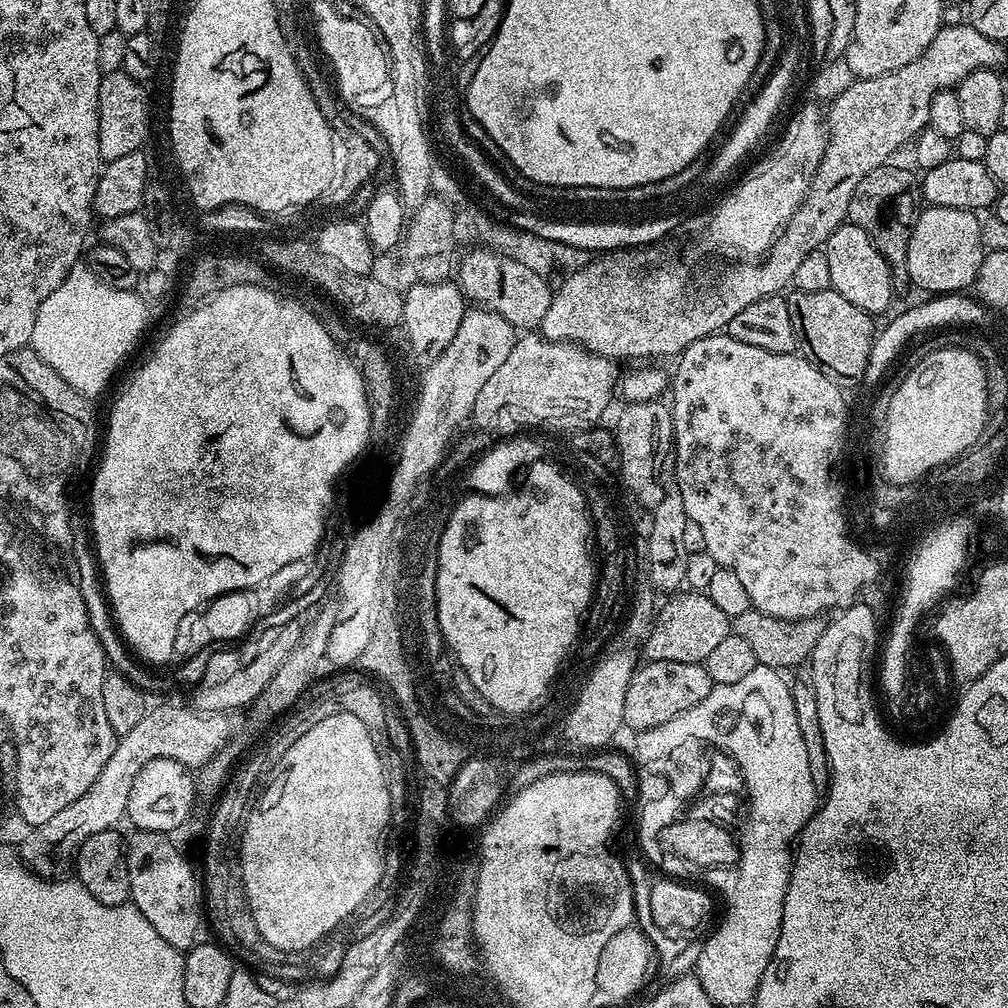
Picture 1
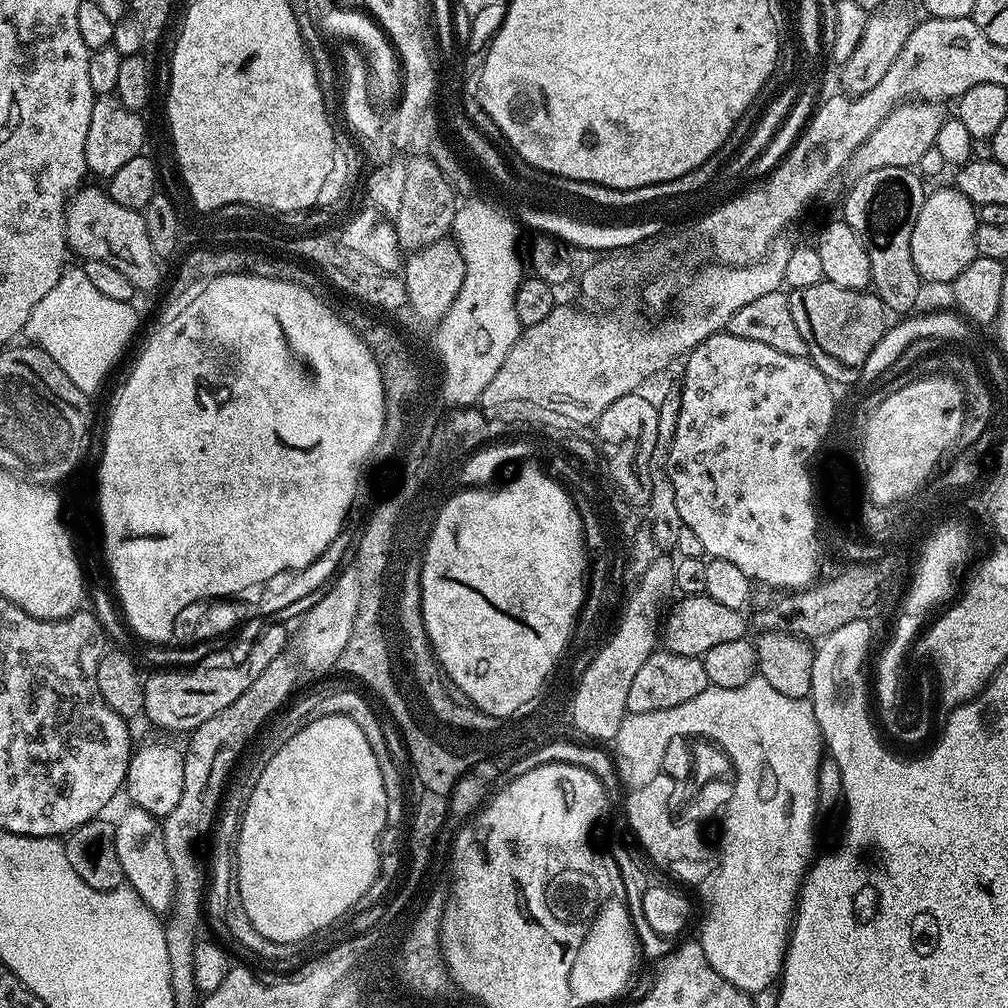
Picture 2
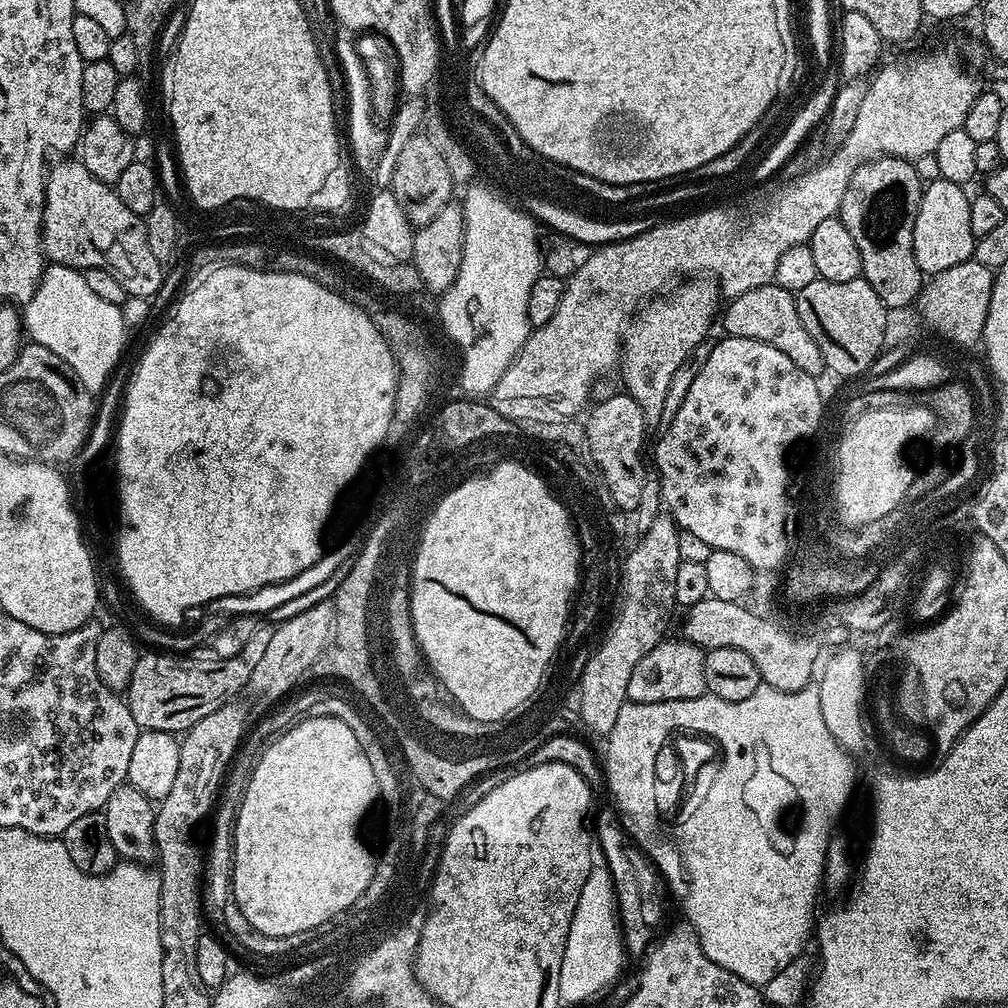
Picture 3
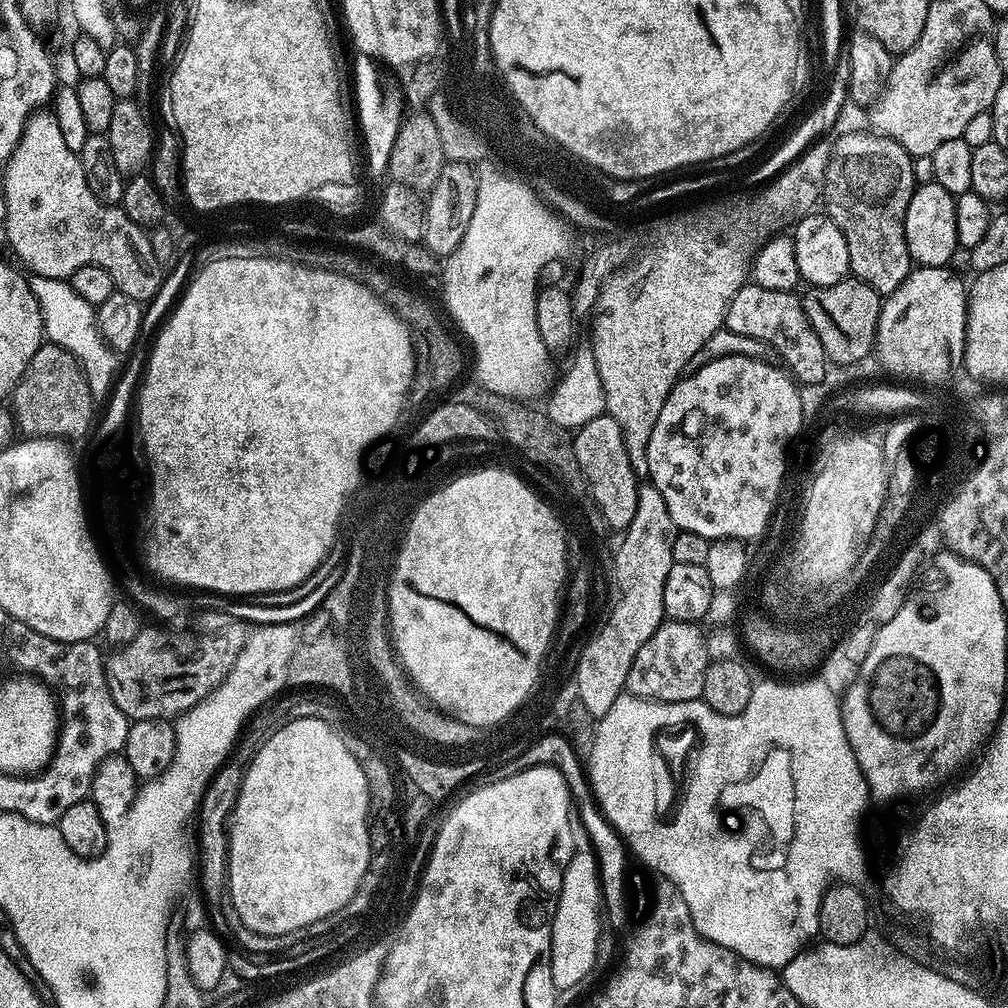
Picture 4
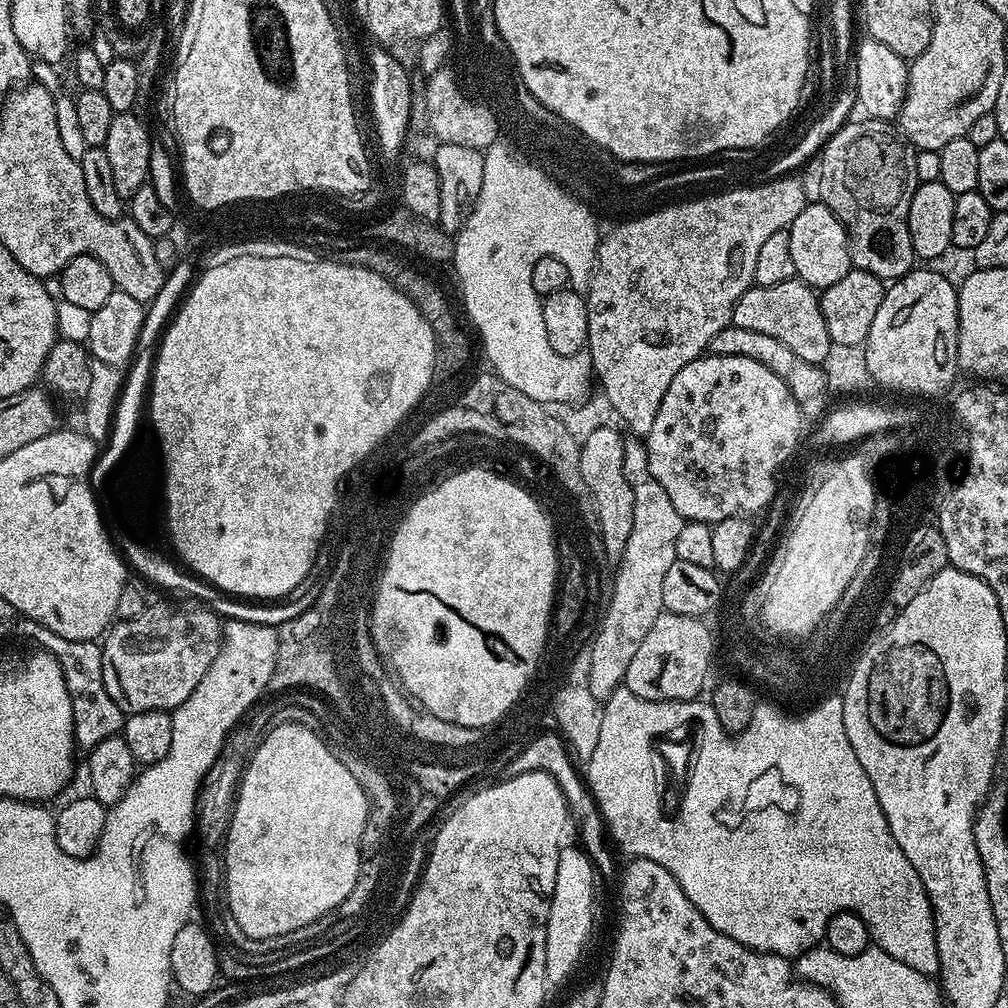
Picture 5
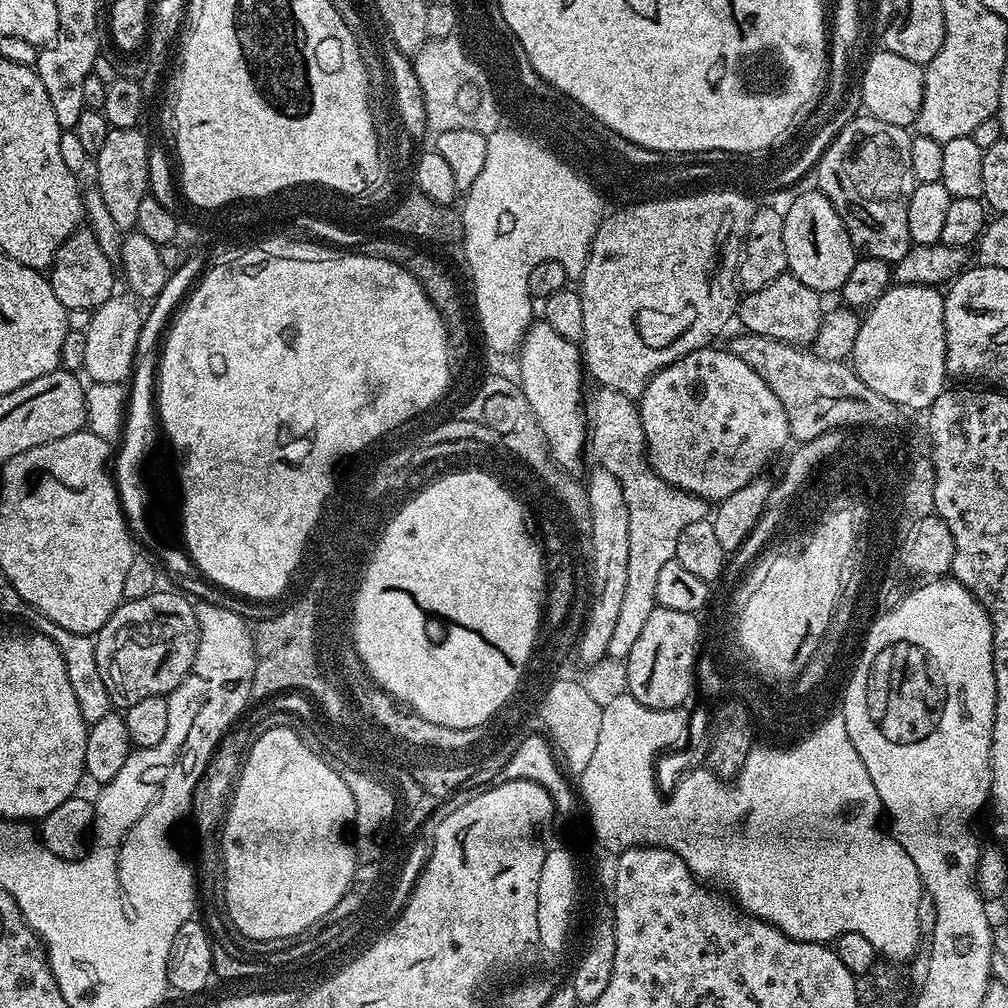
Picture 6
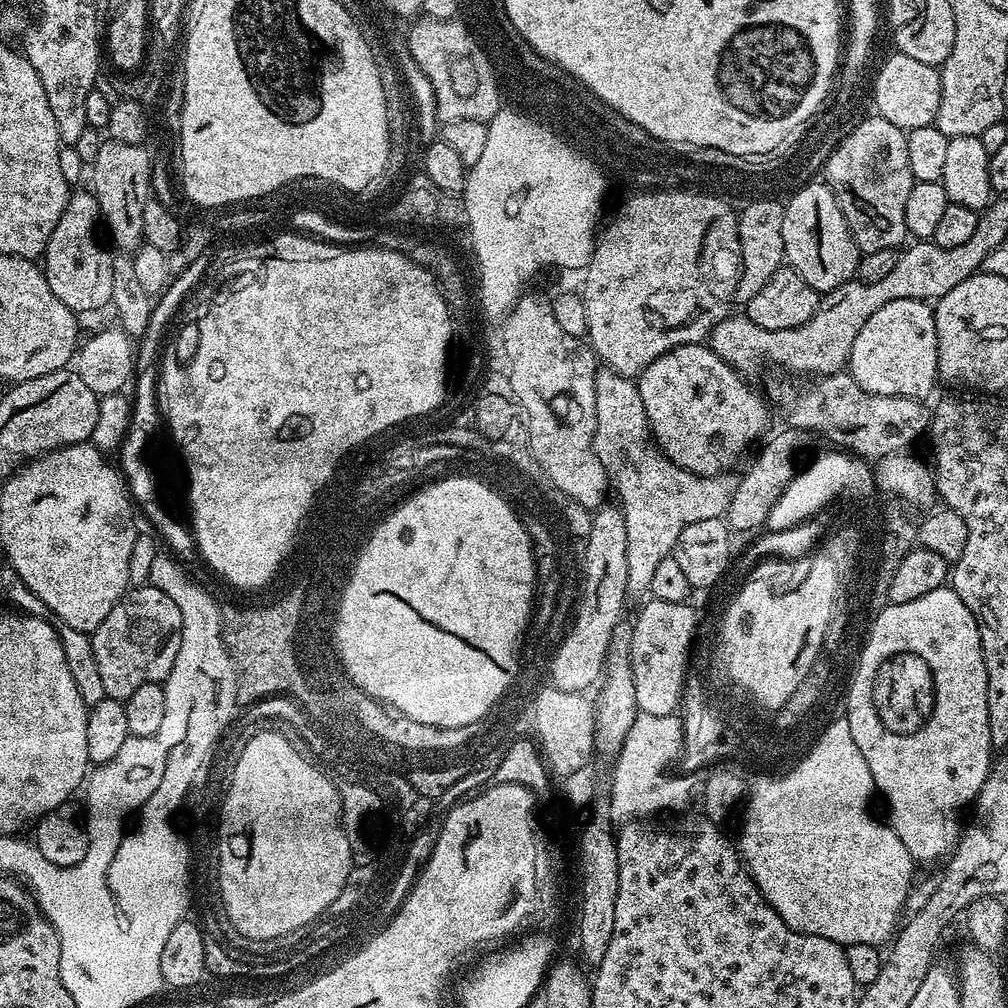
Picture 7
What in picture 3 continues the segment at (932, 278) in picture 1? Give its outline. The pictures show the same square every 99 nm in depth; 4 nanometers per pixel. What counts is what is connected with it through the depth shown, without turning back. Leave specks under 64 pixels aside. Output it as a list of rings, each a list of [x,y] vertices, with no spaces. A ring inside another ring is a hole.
[[[930,180],[924,184],[922,202],[918,206],[918,218],[914,218],[914,258],[921,273],[935,274],[950,270],[950,266],[958,266],[973,259],[978,237],[970,230],[970,196],[964,192],[967,191],[961,185],[949,180]]]

